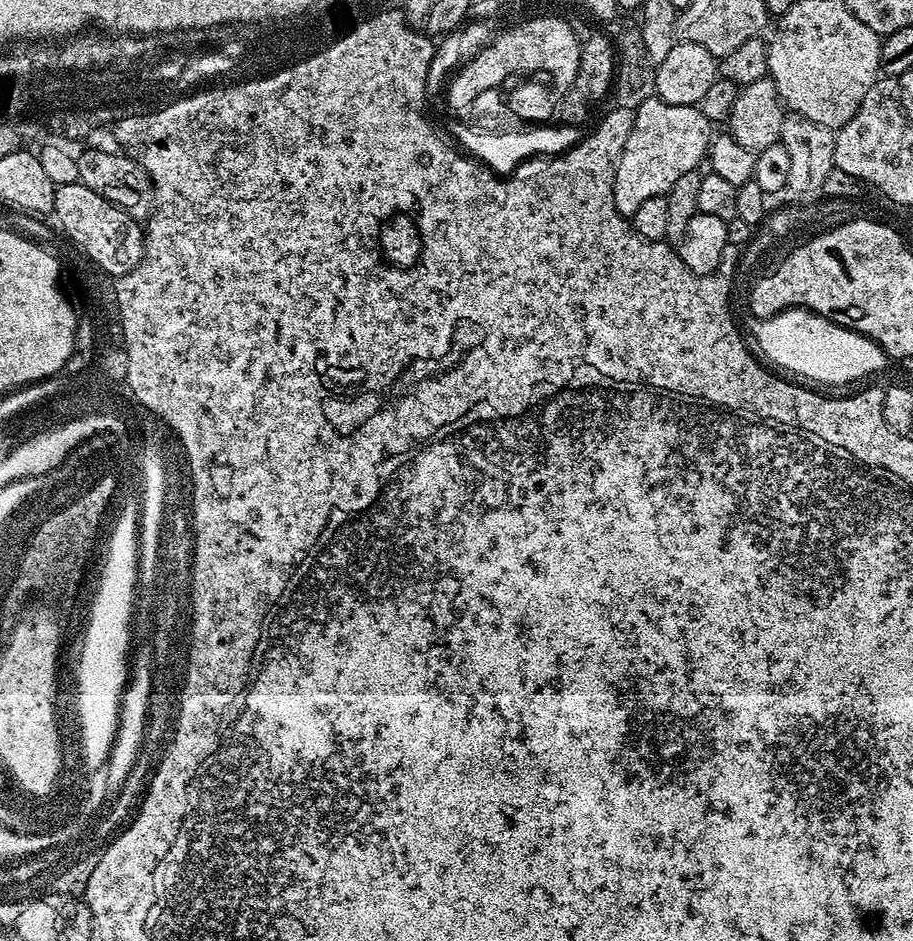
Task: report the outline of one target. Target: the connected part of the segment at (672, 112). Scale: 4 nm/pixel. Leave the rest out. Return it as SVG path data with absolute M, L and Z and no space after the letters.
M651 96L634 110L634 126L626 138L626 146L616 162L614 178L614 202L622 215L631 218L634 210L646 202L646 198L667 196L670 186L682 178L682 174L697 171L705 163L708 145L714 137L714 124L701 114L695 104L674 106L662 102L659 96Z

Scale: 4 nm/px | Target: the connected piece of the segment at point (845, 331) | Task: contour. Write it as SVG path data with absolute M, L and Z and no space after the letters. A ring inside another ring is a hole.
M790 308L786 311L778 313L778 315L771 316L768 319L759 320L755 323L756 330L754 338L761 350L761 352L774 364L800 376L804 376L810 380L814 380L816 384L848 384L860 382L860 379L870 376L882 369L888 363L888 357L881 350L881 348L868 336L864 336L859 332L853 331L851 328L843 328L839 324L834 323L832 320L824 319L816 312L811 312L808 309Z

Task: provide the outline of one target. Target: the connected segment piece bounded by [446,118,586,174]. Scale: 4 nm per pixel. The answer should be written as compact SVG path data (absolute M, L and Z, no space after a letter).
M454 118L447 133L475 159L498 174L507 174L529 158L560 155L573 148L584 139L586 132L581 125L574 124L534 124L532 128L520 128L508 132L490 132L478 126L468 126L467 121Z

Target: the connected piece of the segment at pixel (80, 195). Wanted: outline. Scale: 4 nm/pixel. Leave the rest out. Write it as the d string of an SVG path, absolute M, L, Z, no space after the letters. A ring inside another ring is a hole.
M82 183L59 185L54 194L55 219L60 219L60 228L89 256L93 265L111 269L118 278L134 272L144 257L144 233L141 221L130 218L118 206L114 206L102 194L94 194Z

